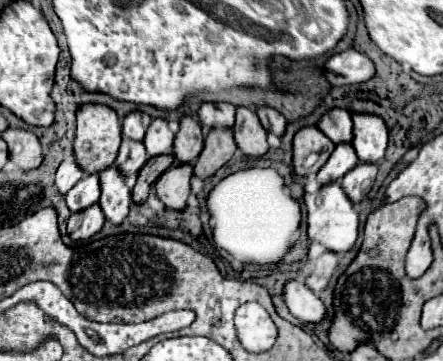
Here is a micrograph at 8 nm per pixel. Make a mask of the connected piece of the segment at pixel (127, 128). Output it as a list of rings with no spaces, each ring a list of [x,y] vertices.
[[[132,112],[124,118],[124,124],[122,124],[122,134],[124,138],[130,138],[130,140],[144,140],[144,134],[146,134],[146,128],[150,124],[150,116],[144,114],[144,112]]]

